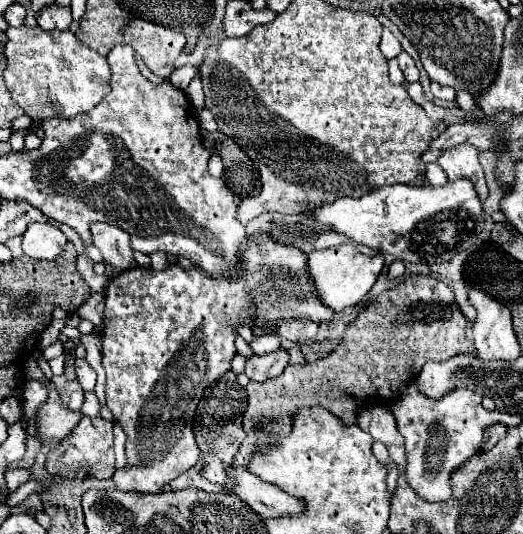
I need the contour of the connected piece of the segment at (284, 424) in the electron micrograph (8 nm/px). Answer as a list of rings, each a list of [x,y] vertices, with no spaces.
[[[409,276],[403,284],[379,294],[359,316],[347,326],[345,338],[339,342],[339,346],[325,358],[319,358],[315,362],[303,362],[303,364],[289,364],[283,374],[277,378],[271,378],[269,382],[249,382],[247,394],[249,394],[249,406],[243,416],[243,428],[245,428],[245,442],[241,444],[239,452],[235,454],[233,468],[247,468],[249,458],[255,452],[255,440],[257,440],[257,428],[263,428],[265,432],[271,432],[275,440],[285,438],[293,430],[293,420],[297,410],[301,408],[313,408],[321,406],[329,410],[333,416],[337,416],[345,426],[357,424],[359,410],[371,408],[371,406],[383,406],[391,408],[395,400],[399,398],[399,388],[409,386],[413,378],[421,372],[423,362],[427,360],[449,360],[455,354],[471,354],[475,352],[471,348],[471,342],[467,340],[467,318],[461,310],[461,306],[455,302],[455,294],[451,286],[445,282],[439,282],[431,276]]]

